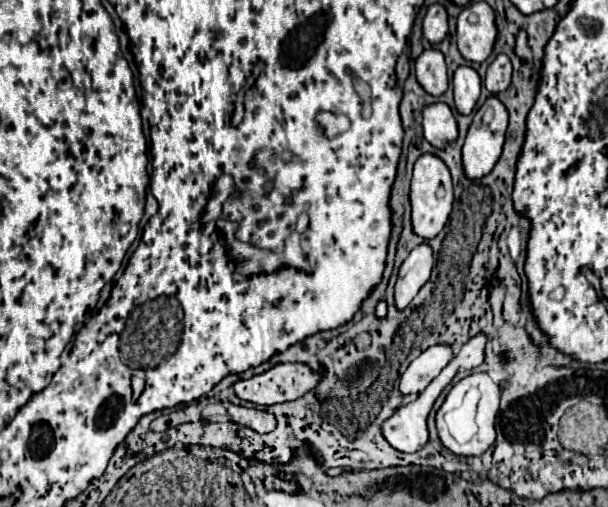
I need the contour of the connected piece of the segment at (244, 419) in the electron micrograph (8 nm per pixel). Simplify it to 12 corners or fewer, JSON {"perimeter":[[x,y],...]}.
{"perimeter":[[202,400],[202,418],[212,422],[236,422],[272,432],[276,418],[266,410],[222,402],[212,408]]}

